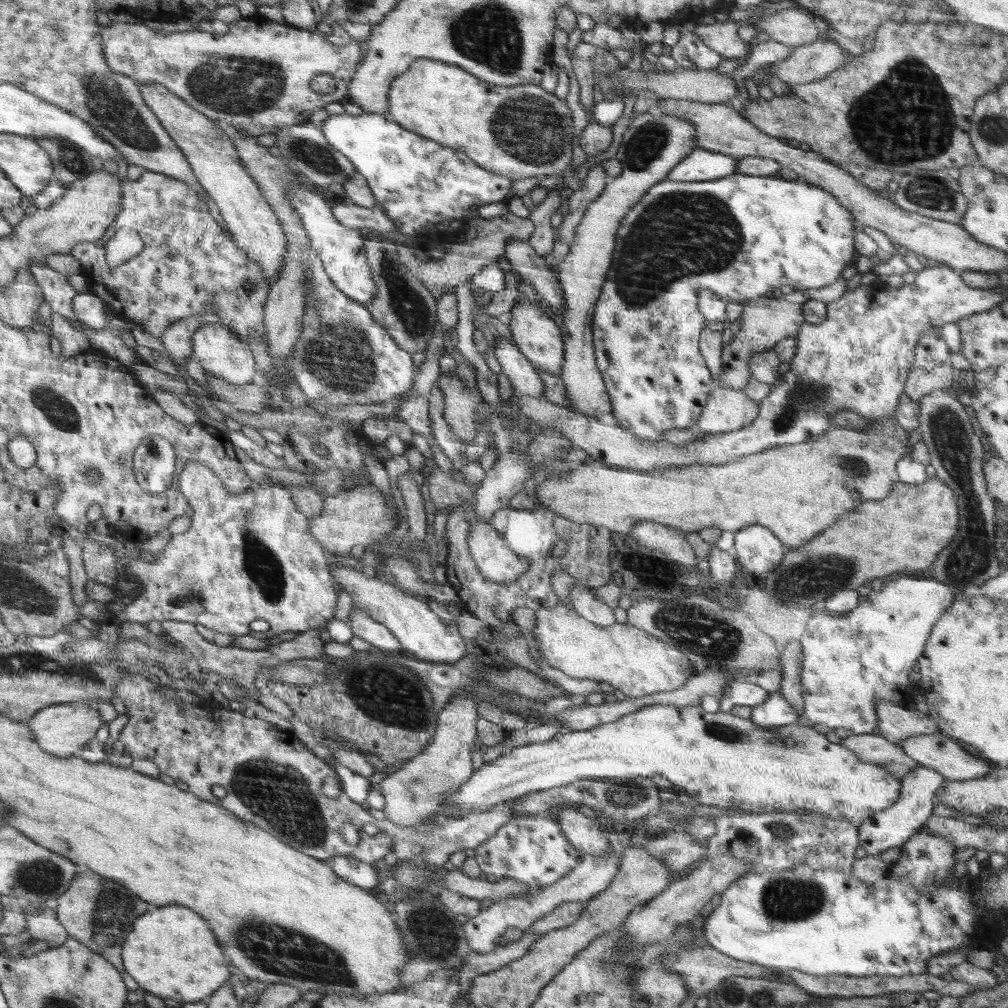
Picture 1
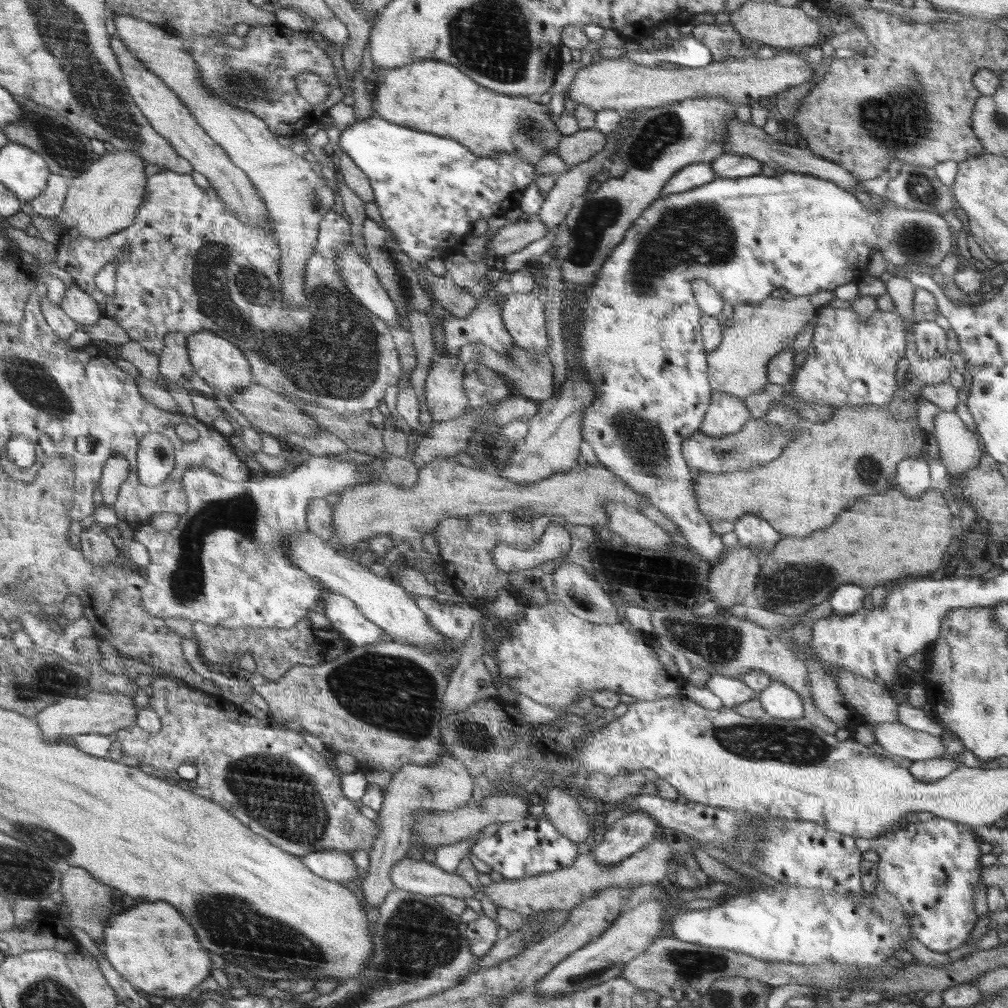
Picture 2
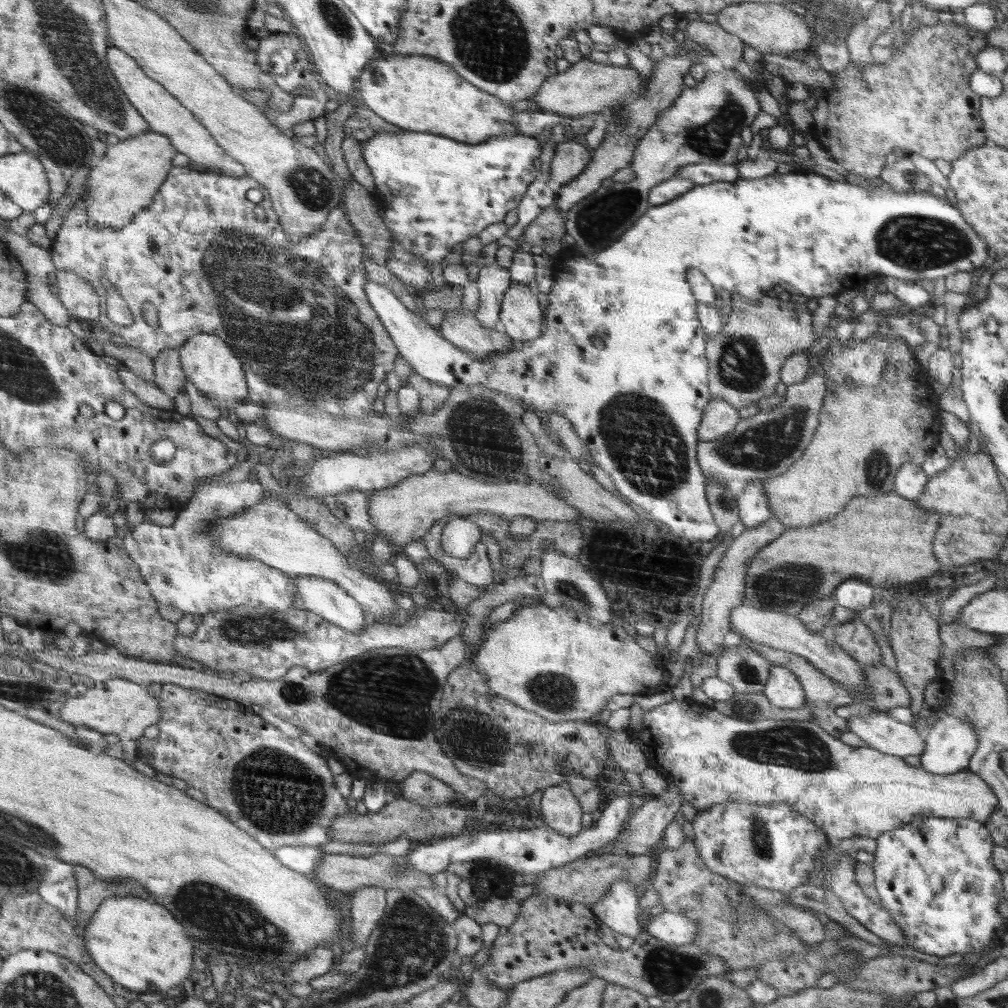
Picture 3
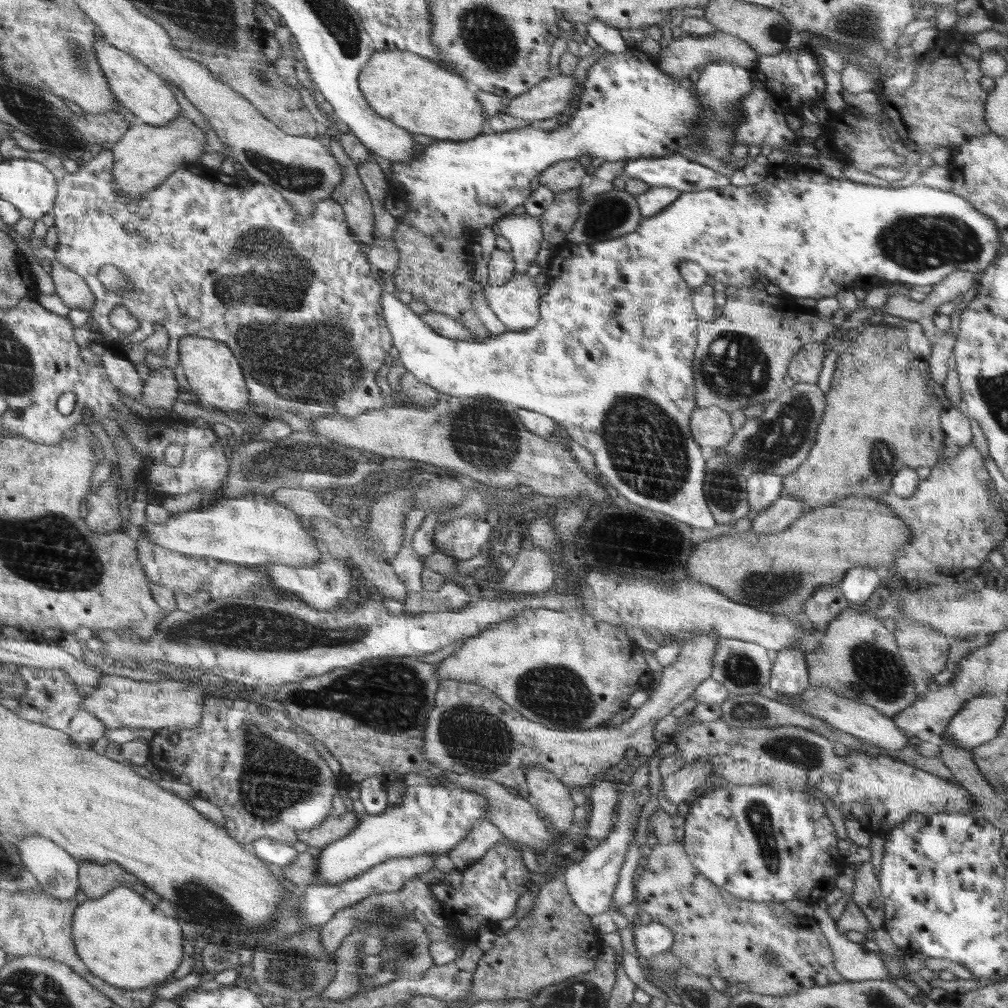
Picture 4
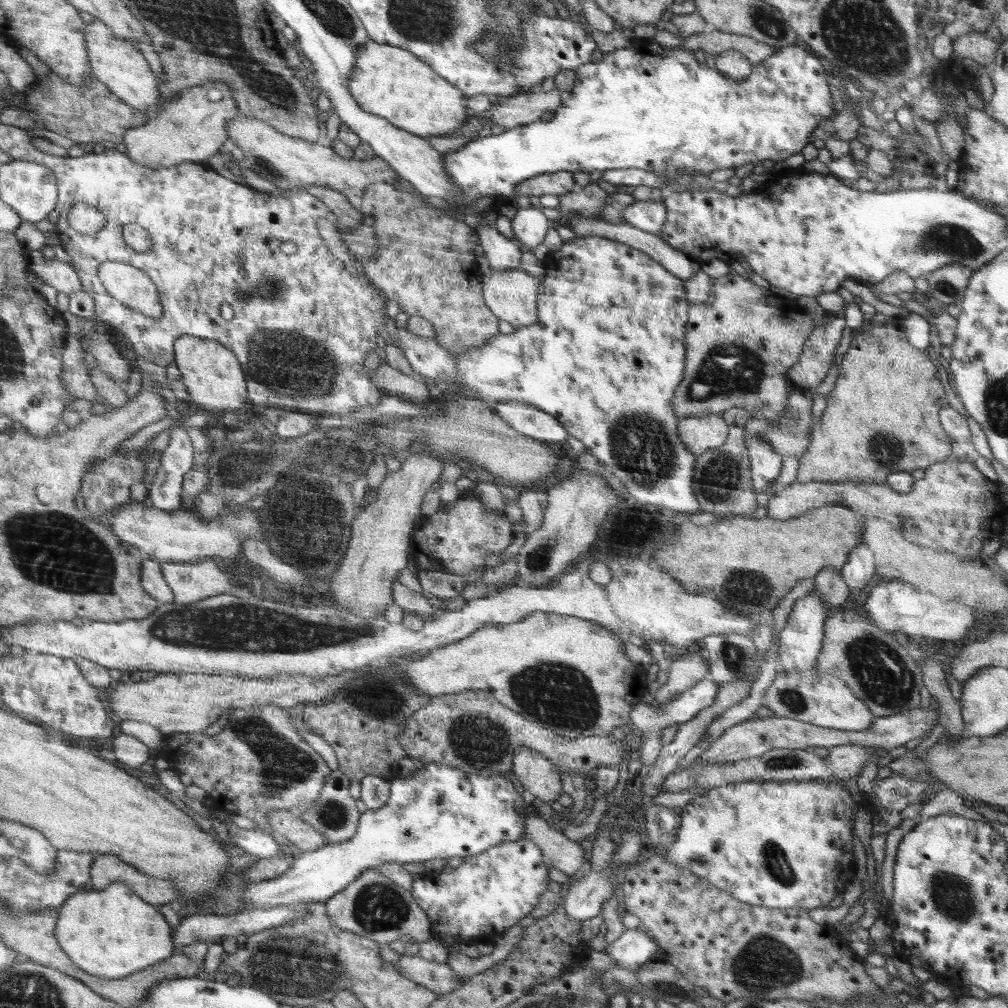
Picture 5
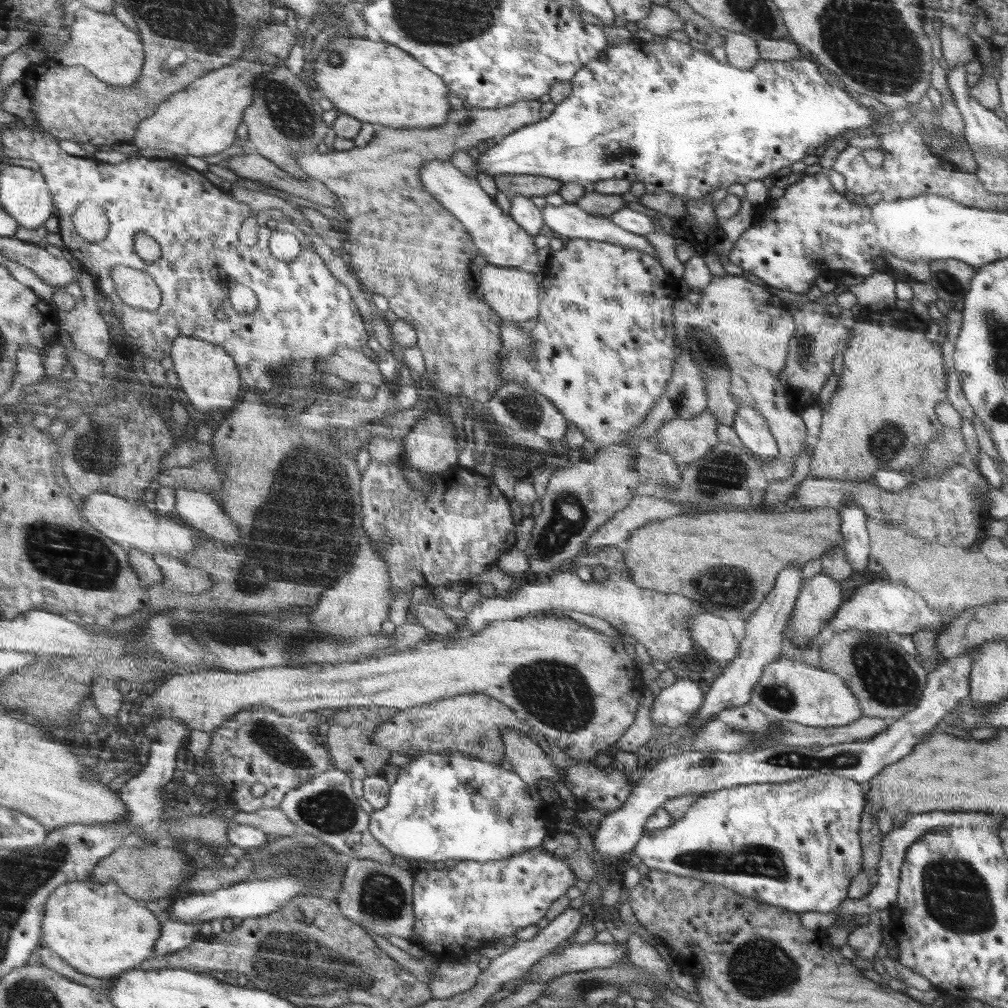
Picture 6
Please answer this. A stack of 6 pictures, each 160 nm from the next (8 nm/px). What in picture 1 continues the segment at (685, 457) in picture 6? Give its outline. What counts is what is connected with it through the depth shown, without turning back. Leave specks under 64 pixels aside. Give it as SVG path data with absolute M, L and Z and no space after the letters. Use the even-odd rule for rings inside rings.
M717 387L704 406L696 429L704 433L734 432L749 426L760 414L760 405L744 390Z

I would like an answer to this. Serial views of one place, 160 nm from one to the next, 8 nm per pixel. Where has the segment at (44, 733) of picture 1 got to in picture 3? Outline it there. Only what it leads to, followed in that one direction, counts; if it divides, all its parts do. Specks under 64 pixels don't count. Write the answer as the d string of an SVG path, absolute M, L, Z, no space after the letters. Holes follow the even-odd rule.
M123 678L97 682L78 696L67 697L59 710L61 722L72 726L86 726L102 734L117 734L128 758L137 756L137 740L143 736L146 728L158 724L161 715L161 704L157 697L150 693L147 685L136 684Z

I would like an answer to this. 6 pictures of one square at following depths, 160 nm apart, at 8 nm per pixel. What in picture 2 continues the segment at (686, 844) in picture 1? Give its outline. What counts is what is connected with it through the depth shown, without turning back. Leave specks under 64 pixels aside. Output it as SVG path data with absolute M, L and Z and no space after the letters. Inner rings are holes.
M660 839L649 842L636 851L629 858L613 865L599 865L591 853L578 856L577 862L569 867L557 870L545 875L526 877L525 879L504 879L501 882L493 882L483 886L483 890L496 907L504 907L524 918L532 913L545 910L562 909L570 911L577 904L588 900L601 890L613 886L640 886L641 884L654 884L660 882L667 873L675 867L676 858L672 858L672 850L666 842ZM400 859L392 869L389 877L394 888L406 892L420 893L424 896L438 897L441 894L465 899L475 897L474 890L456 872L446 872L434 863L409 859Z

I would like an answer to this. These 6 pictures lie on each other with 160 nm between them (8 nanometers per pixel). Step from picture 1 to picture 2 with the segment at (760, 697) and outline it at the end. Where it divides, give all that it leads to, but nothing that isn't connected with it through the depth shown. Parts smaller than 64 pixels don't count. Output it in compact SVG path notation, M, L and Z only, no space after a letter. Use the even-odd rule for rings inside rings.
M714 673L707 680L707 687L721 698L724 707L734 708L737 704L745 703L747 700L758 697L749 686L746 686L739 677L731 677Z

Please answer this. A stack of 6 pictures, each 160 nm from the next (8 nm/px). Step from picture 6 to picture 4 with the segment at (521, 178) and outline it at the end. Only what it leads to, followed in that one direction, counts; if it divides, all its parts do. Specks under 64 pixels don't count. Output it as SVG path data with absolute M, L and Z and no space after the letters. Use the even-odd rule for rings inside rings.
M573 158L551 164L546 171L538 175L538 180L540 185L557 194L570 189L578 189L584 176L586 176L586 169L580 164L578 158Z

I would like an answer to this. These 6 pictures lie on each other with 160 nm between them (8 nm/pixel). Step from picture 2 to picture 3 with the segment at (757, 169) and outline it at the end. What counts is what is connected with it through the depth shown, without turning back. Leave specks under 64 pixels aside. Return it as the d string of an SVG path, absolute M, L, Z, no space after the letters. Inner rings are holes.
M696 163L685 164L674 173L676 178L685 178L695 186L718 181L732 182L739 178L737 164Z

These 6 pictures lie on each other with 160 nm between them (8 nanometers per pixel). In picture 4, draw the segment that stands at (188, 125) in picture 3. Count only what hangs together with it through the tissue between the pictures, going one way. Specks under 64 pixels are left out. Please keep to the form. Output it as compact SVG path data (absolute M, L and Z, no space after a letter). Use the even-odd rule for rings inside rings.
M100 37L94 42L93 48L96 50L97 60L104 70L109 88L112 89L114 97L124 106L127 112L130 112L136 122L149 125L165 125L177 118L178 104L170 88L166 86L167 82L162 80L152 69L148 68L142 61L133 57L130 53L108 44L104 37Z

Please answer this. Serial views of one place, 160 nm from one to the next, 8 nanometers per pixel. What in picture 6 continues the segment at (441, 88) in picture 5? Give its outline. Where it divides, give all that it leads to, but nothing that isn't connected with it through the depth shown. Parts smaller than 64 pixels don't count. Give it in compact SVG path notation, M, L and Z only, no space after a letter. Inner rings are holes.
M373 35L367 37L340 38L323 48L313 61L314 82L323 97L334 104L339 114L346 114L363 123L376 123L392 128L428 128L444 124L452 109L448 104L448 88L441 76L432 72L417 58L410 56L405 49L389 44ZM336 52L341 56L341 64L331 64L329 56Z

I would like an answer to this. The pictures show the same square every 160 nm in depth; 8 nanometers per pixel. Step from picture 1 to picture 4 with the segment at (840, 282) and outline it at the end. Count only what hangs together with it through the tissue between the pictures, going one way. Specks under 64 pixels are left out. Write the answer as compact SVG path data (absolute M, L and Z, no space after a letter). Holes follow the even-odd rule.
M726 285L724 306L713 321L700 318L697 328L696 358L693 360L694 380L696 380L697 408L717 406L726 412L743 411L746 407L772 403L779 398L783 389L784 376L788 374L789 364L802 347L810 343L824 343L834 331L834 323L824 320L815 313L788 316L776 310L776 296L758 290L756 286Z

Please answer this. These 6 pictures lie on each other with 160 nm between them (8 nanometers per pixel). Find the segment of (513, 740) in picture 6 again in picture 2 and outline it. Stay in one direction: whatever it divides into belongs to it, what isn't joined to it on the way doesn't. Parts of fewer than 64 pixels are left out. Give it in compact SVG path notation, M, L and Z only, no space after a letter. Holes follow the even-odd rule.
M556 785L549 787L546 798L541 801L544 816L571 841L586 842L590 834L588 815L582 812L574 793L563 791Z

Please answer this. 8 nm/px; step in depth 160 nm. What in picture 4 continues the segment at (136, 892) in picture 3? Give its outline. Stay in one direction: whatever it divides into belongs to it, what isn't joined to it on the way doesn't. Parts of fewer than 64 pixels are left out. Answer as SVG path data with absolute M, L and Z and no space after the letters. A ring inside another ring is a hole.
M80 861L79 889L88 899L100 898L116 887L131 888L152 904L160 902L158 894L154 894L142 880L136 880L134 873L122 868L117 862L98 864Z

